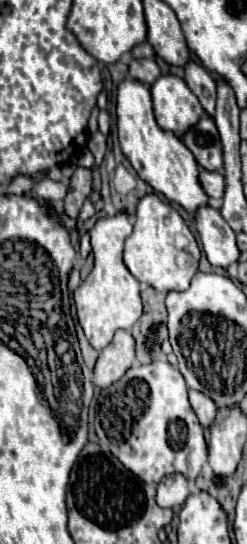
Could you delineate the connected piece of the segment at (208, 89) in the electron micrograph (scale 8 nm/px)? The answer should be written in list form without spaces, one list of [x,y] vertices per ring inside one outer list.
[[[197,62],[185,64],[185,82],[191,88],[191,92],[199,98],[201,106],[209,116],[213,116],[215,106],[215,80],[213,76]]]

